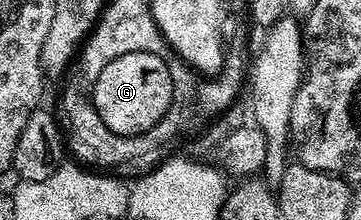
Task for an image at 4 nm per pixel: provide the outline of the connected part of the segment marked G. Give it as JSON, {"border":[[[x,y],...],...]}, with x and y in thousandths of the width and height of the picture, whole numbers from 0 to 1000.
{"border":[[[382,218],[327,245],[294,282],[247,432],[247,459],[280,527],[291,582],[335,618],[368,618],[424,582],[488,445],[485,364],[463,277],[424,236]]]}

